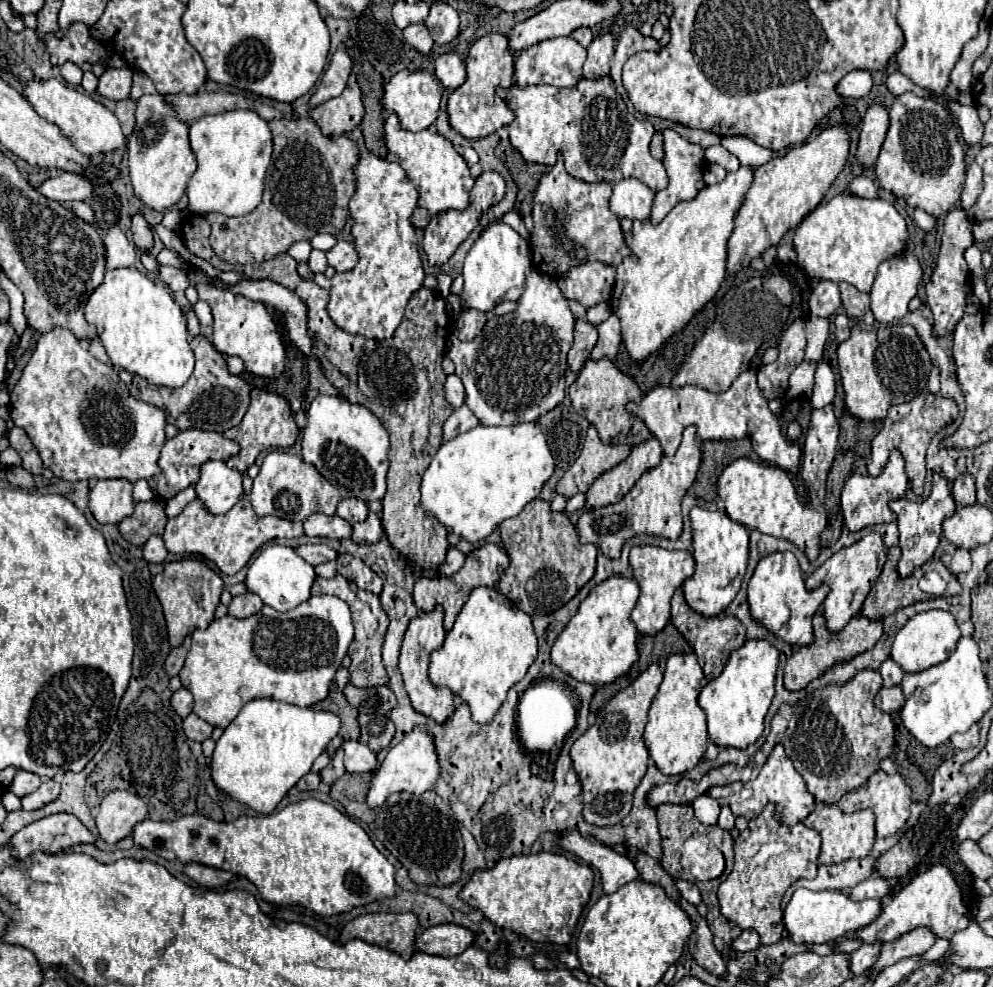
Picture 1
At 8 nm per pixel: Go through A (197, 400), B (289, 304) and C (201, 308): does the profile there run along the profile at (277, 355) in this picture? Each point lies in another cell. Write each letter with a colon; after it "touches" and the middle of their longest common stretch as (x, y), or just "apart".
A: touches (215, 347)
B: touches (244, 296)
C: touches (210, 311)

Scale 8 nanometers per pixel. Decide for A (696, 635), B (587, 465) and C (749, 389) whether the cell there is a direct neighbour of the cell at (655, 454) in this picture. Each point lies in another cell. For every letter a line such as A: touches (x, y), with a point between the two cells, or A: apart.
A: apart
B: touches (608, 470)
C: touches (659, 444)

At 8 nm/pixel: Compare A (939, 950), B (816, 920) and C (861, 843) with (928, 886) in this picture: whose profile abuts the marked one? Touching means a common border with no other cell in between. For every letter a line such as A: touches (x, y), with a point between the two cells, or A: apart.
A: touches (944, 938)
B: touches (871, 921)
C: apart

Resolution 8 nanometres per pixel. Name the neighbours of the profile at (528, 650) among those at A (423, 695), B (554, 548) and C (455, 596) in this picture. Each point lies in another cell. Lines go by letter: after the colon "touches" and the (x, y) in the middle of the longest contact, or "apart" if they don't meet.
A: touches (428, 670)
B: touches (512, 602)
C: touches (467, 600)

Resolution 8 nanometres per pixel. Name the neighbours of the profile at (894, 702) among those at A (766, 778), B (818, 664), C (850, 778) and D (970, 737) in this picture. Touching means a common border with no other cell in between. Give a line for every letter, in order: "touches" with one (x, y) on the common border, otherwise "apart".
A: apart
B: apart
C: touches (875, 705)
D: apart

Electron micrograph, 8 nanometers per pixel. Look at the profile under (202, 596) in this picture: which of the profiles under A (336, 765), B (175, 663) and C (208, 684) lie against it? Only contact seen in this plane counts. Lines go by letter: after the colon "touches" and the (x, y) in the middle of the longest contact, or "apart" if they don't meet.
A: apart
B: touches (180, 644)
C: touches (202, 628)

